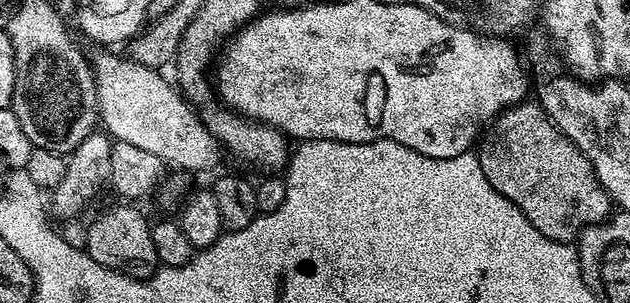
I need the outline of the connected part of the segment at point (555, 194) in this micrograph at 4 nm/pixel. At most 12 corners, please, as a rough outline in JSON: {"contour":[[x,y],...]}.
{"contour":[[537,101],[493,120],[489,185],[553,241],[613,204],[589,157]]}

